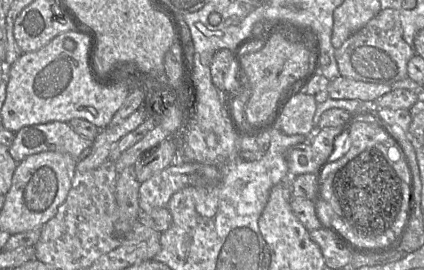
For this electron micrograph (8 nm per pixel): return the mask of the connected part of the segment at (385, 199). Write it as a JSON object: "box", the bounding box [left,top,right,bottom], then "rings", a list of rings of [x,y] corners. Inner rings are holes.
{"box":[333,148,402,235],"rings":[[[367,148],[340,168],[333,180],[333,192],[344,217],[362,235],[379,235],[394,222],[402,205],[401,179],[377,148]]]}

